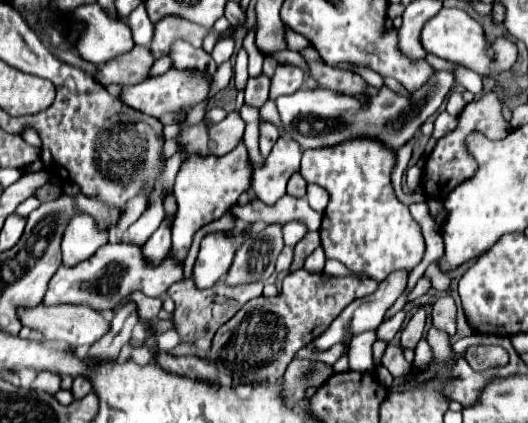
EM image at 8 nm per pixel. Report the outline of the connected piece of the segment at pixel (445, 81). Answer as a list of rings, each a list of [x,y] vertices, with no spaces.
[[[437,71],[435,79],[429,79],[429,83],[421,87],[421,91],[411,93],[411,99],[405,99],[387,87],[383,89],[369,87],[367,109],[363,109],[361,103],[357,103],[357,99],[353,97],[333,95],[333,91],[321,91],[321,89],[299,89],[291,95],[279,97],[275,103],[277,103],[279,117],[285,119],[283,121],[285,129],[301,129],[303,149],[341,143],[345,139],[353,139],[355,135],[377,135],[379,139],[385,139],[389,147],[399,149],[417,133],[423,121],[439,109],[439,105],[447,99],[447,93],[453,87],[453,83],[455,81],[451,73]]]

